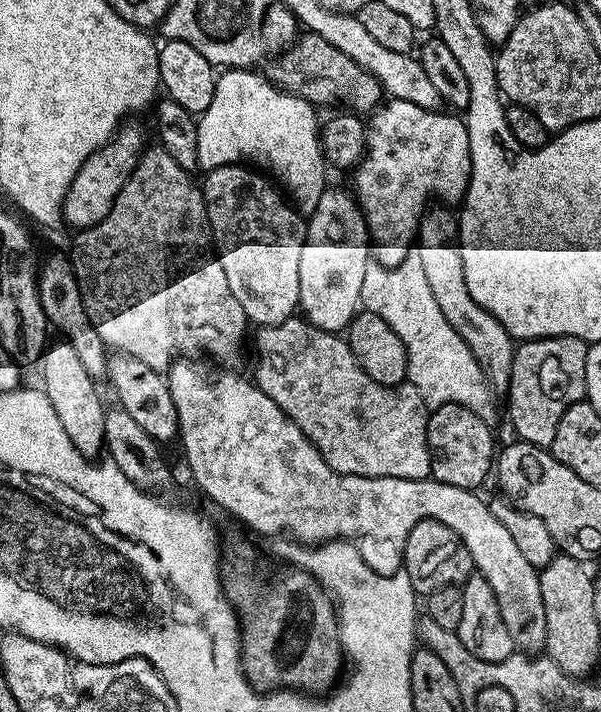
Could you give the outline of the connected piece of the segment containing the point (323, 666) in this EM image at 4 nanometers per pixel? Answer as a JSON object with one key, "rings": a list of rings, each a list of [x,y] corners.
{"rings":[[[232,544],[223,549],[222,583],[240,622],[240,661],[257,690],[279,686],[301,694],[324,694],[341,679],[340,663],[346,660],[340,646],[336,606],[309,572],[295,566],[285,569],[264,584],[256,573],[256,552],[250,545]]]}

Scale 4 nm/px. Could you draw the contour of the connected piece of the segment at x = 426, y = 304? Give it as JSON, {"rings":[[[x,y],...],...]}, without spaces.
{"rings":[[[418,258],[403,260],[393,268],[370,262],[366,266],[366,278],[362,278],[360,303],[367,311],[378,314],[378,318],[382,318],[382,322],[402,338],[408,363],[407,383],[413,384],[418,394],[422,394],[429,409],[443,404],[466,406],[466,410],[474,410],[474,414],[489,426],[495,425],[496,404],[492,401],[492,385],[484,377],[484,368],[474,358],[470,346],[466,346],[458,330],[446,322],[446,314],[438,310],[438,301],[430,291],[424,267]]]}

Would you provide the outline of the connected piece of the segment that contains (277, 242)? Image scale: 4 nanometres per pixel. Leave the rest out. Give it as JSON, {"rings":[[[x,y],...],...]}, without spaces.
{"rings":[[[243,163],[227,164],[221,168],[211,169],[205,176],[208,177],[202,180],[202,191],[204,205],[208,211],[208,226],[220,265],[226,274],[226,282],[234,298],[238,298],[238,306],[242,306],[249,325],[265,328],[274,326],[278,322],[286,322],[297,315],[300,307],[298,265],[304,245],[305,217],[285,199],[281,189],[267,175]]]}

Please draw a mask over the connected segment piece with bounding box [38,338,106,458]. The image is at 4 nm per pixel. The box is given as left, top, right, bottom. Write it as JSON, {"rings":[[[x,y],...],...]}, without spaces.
{"rings":[[[62,338],[57,339],[57,344],[49,343],[38,361],[39,368],[44,375],[42,390],[46,398],[50,398],[50,406],[54,406],[58,422],[62,422],[62,430],[66,430],[70,442],[83,456],[99,457],[105,451],[106,404],[100,401],[100,392],[96,389],[99,388],[97,381],[92,380],[90,374],[86,374],[86,366],[82,366],[74,346],[70,346]]]}

